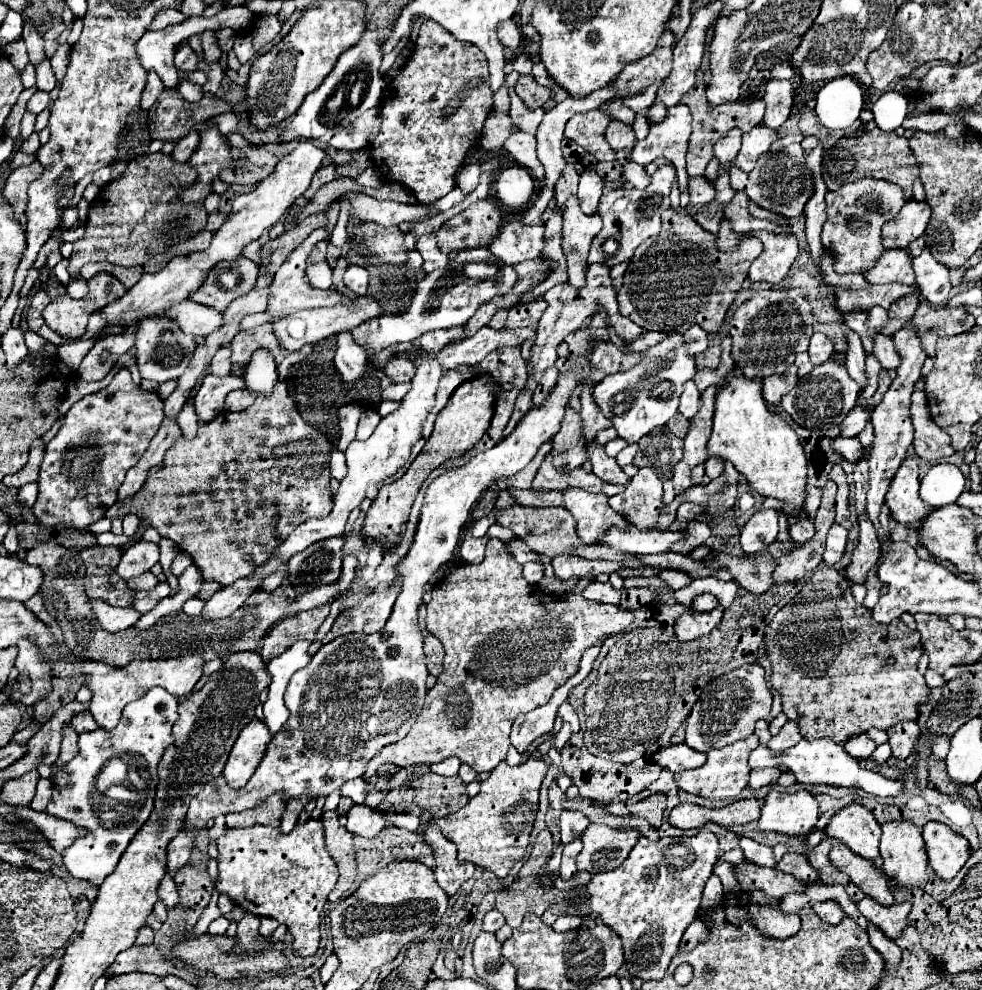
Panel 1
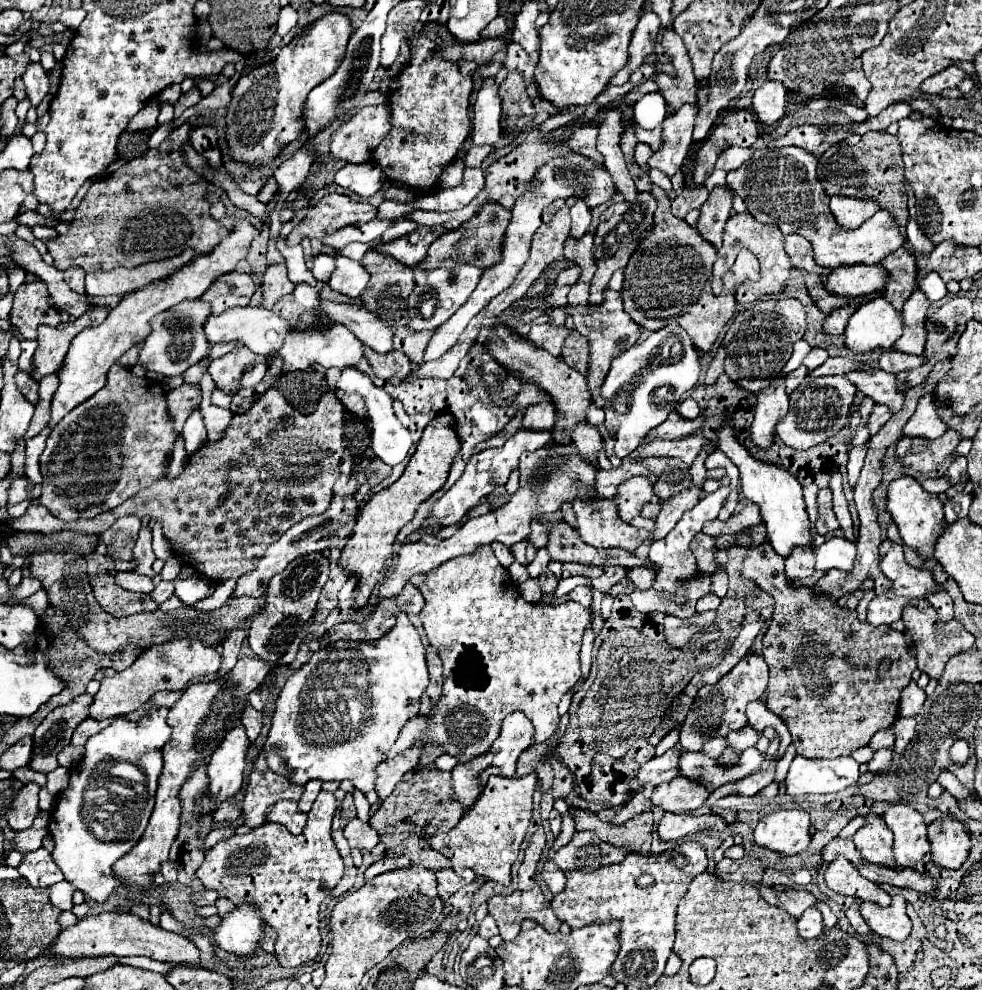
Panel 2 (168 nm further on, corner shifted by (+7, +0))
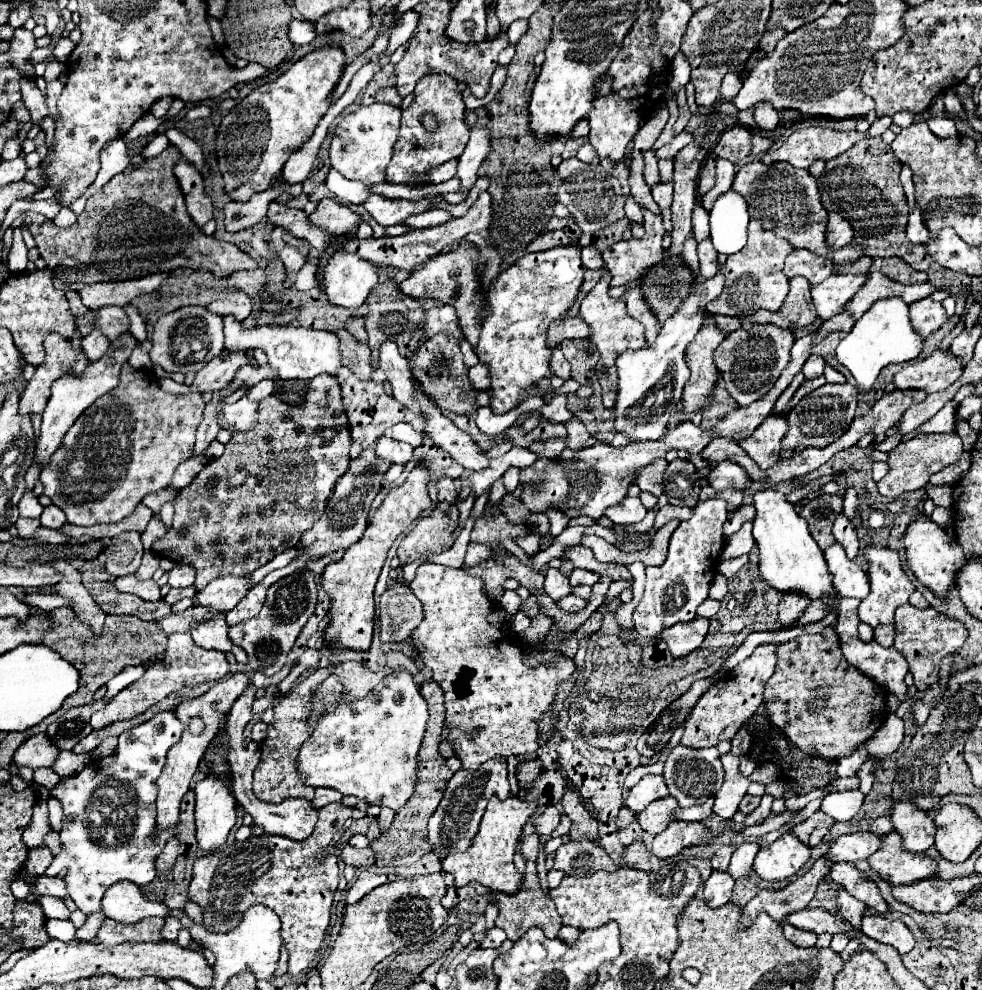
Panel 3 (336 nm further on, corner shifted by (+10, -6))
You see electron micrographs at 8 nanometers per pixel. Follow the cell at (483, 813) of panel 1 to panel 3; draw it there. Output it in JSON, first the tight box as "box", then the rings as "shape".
{"box":[442,796,536,894],"shape":[[[492,796],[488,800],[488,806],[486,806],[486,812],[482,816],[478,834],[474,836],[470,848],[464,852],[452,852],[446,858],[442,858],[442,868],[454,876],[456,886],[466,886],[468,882],[476,880],[490,890],[504,892],[504,894],[516,894],[522,886],[522,876],[516,872],[512,856],[514,856],[514,848],[520,840],[522,828],[534,812],[536,812],[534,800],[526,802],[518,796],[498,800],[496,796]]]}

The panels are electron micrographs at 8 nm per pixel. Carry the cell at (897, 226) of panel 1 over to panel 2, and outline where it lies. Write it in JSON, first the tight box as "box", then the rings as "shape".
{"box":[727,148,905,268],"shape":[[[761,148],[755,150],[739,170],[729,172],[727,182],[761,224],[775,222],[783,234],[805,236],[813,244],[815,262],[819,266],[837,268],[851,264],[879,264],[887,254],[905,244],[897,222],[885,210],[879,210],[869,218],[859,232],[839,226],[829,210],[829,196],[817,178],[817,164],[817,158],[803,148]]]}

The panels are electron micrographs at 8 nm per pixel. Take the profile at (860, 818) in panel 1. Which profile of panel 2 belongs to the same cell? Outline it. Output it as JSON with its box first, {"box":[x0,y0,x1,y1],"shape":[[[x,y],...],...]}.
{"box":[853,814,899,868],"shape":[[[869,814],[867,826],[857,830],[857,834],[853,836],[853,842],[861,852],[861,856],[871,864],[899,868],[895,866],[895,860],[893,860],[893,834],[891,830],[887,830],[887,824],[883,822],[881,816]]]}

